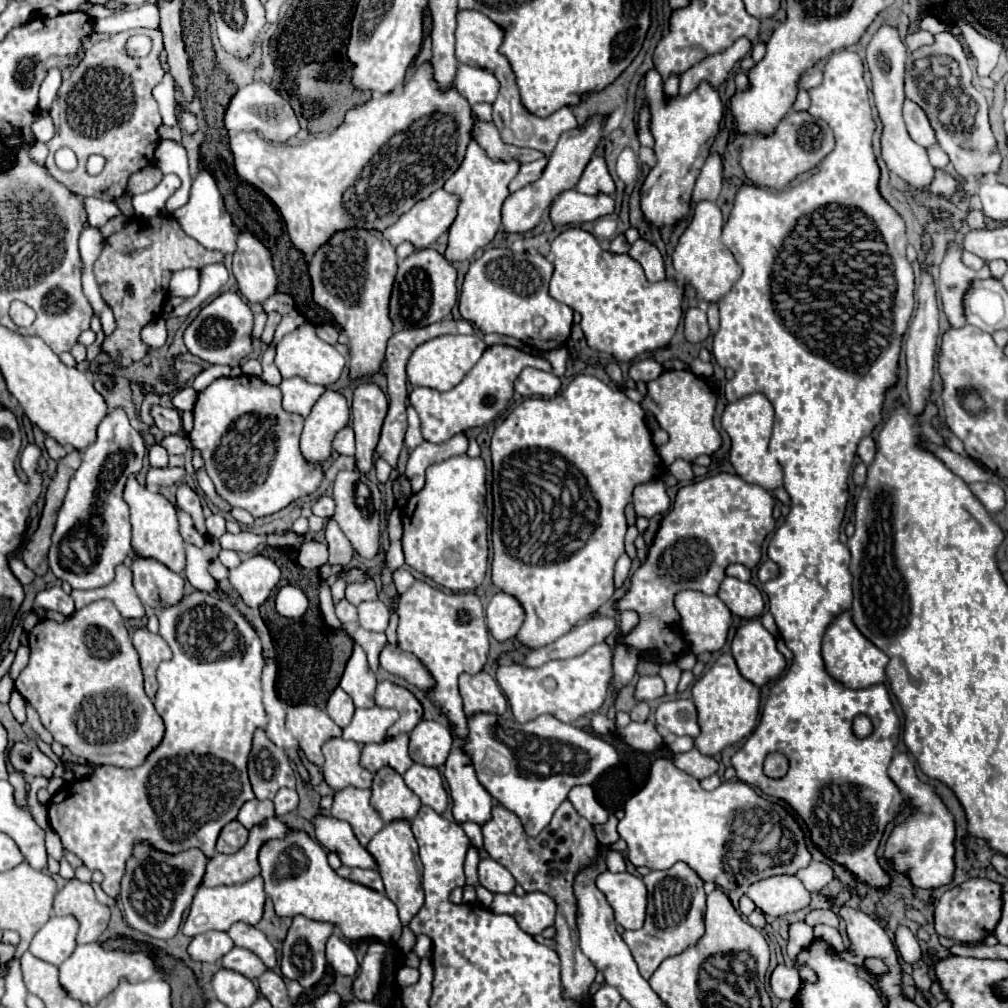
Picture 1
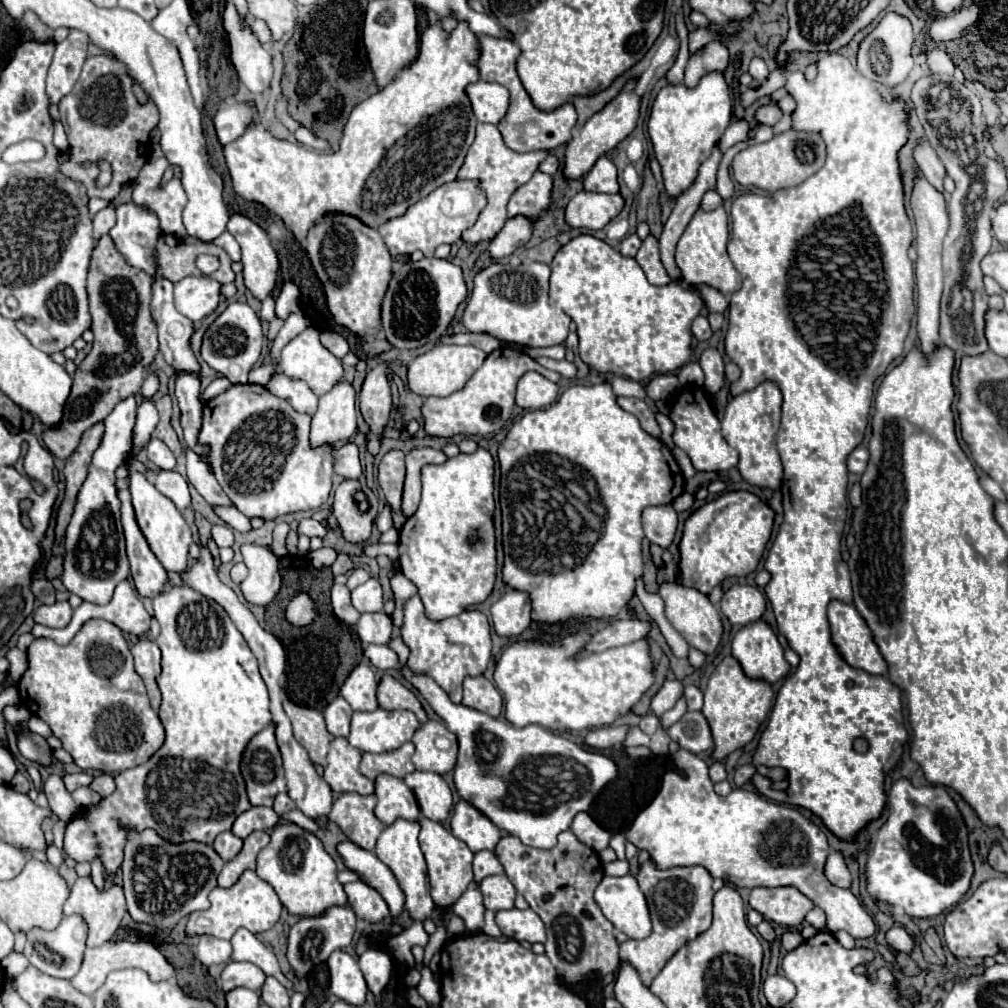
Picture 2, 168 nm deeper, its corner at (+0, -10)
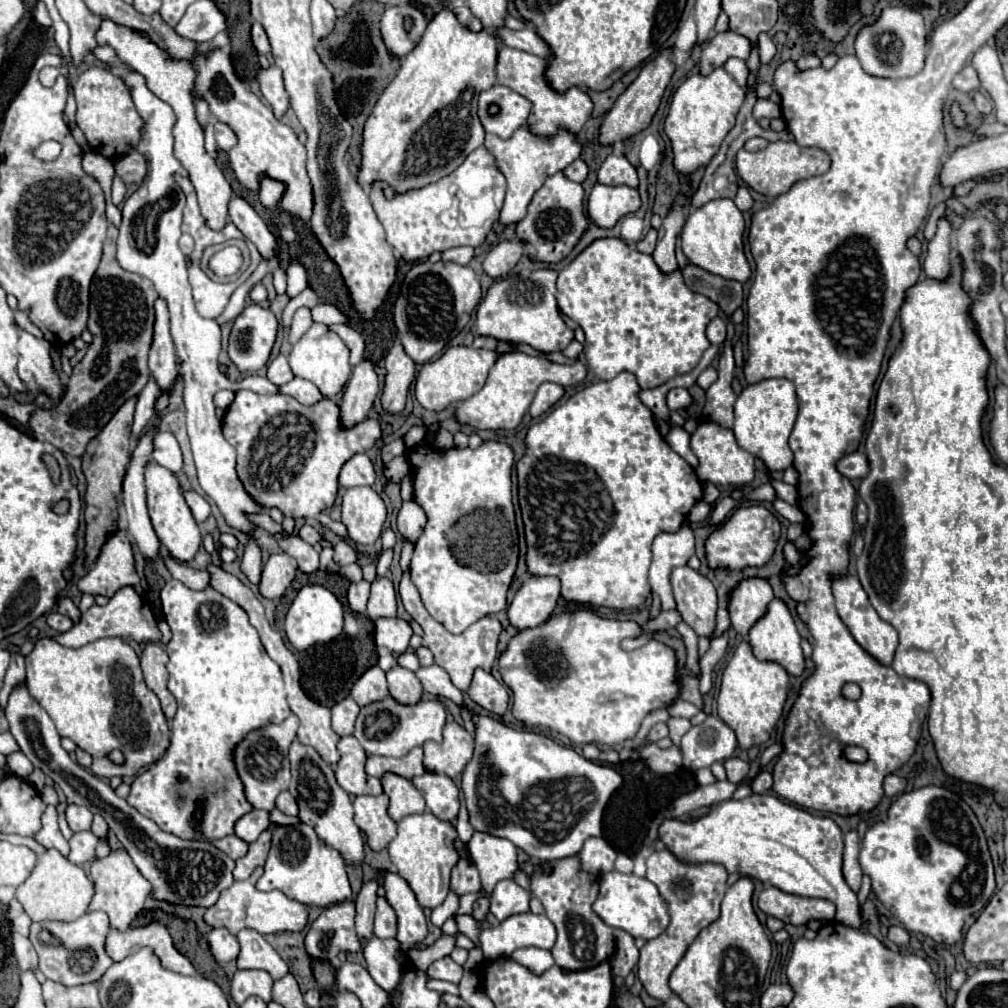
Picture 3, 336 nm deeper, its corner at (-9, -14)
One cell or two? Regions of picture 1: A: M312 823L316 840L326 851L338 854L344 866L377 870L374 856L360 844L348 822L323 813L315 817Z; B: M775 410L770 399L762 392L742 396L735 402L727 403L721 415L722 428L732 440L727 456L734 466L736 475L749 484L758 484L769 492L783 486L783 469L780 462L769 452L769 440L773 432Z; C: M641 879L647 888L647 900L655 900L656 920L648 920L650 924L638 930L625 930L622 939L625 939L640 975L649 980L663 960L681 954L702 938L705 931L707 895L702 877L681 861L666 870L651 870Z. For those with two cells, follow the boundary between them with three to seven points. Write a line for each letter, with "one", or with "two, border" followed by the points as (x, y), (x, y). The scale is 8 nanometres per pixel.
A: one
B: one
C: one

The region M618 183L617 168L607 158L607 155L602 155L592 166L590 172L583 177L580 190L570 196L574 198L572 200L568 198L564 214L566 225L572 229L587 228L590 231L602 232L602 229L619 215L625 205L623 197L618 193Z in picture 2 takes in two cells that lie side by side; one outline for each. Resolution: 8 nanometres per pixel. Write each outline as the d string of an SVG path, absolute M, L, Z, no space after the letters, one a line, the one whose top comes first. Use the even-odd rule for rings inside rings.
M602 155L592 166L590 172L583 177L581 188L588 192L617 194L618 183L617 168L607 158L607 155Z
M580 188L568 198L565 206L565 222L572 229L587 228L590 231L602 232L625 205L620 193L605 194L588 192Z

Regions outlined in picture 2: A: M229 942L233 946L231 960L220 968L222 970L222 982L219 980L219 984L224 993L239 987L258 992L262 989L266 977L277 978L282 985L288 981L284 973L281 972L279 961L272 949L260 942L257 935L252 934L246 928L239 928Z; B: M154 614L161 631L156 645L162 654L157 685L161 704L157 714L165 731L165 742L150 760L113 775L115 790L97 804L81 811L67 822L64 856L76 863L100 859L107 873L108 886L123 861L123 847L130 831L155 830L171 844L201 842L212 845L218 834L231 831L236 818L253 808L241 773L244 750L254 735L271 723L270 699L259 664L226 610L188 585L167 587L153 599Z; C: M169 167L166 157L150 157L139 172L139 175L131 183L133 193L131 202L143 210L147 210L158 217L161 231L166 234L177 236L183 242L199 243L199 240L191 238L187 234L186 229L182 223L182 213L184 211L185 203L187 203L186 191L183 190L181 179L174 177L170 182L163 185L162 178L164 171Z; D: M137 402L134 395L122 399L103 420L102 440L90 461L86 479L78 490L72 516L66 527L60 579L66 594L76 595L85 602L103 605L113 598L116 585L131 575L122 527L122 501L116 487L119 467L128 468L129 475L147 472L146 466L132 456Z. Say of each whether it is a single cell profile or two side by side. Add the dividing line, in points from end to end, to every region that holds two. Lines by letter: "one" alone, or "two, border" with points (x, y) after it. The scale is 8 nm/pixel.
A: two, border (231, 960), (251, 961), (266, 976)
B: one
C: one
D: one

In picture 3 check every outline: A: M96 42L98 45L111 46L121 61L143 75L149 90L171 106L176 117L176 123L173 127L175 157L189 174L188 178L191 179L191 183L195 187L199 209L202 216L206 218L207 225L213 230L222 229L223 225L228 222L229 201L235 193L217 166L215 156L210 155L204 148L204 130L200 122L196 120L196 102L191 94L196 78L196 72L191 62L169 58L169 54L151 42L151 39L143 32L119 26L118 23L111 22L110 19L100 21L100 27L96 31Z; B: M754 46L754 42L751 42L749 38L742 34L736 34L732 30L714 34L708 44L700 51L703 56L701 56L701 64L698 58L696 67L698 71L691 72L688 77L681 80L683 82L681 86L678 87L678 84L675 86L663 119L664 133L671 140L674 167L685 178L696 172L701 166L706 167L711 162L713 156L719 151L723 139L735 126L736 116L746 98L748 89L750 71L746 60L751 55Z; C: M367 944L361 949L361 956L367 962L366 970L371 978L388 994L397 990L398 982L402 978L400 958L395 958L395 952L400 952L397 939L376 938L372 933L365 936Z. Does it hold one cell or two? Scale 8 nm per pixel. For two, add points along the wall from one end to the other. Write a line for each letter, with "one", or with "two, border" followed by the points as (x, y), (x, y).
A: one
B: two, border (745, 61), (732, 56), (708, 73), (698, 72)
C: one

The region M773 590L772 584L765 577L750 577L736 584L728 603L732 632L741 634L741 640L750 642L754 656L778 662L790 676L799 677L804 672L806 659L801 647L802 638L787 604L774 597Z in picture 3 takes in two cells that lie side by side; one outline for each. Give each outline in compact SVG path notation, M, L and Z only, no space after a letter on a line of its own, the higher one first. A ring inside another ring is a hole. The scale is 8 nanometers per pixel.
M750 577L740 580L731 592L728 614L732 632L747 640L748 632L759 618L763 617L767 604L773 600L773 586L765 577Z
M774 597L769 604L763 617L755 622L748 632L747 640L750 642L753 655L761 660L770 660L781 664L790 676L801 676L805 669L805 657L801 647L802 638L797 632L795 620L789 612L787 604L783 600Z

